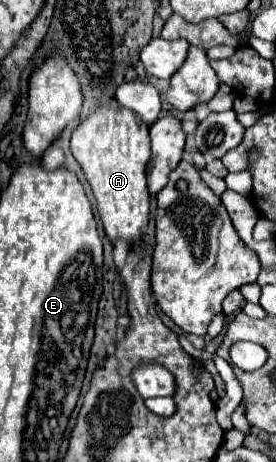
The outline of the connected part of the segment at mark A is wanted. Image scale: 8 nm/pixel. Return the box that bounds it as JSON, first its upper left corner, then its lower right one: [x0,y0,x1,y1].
[70,99,150,245]

